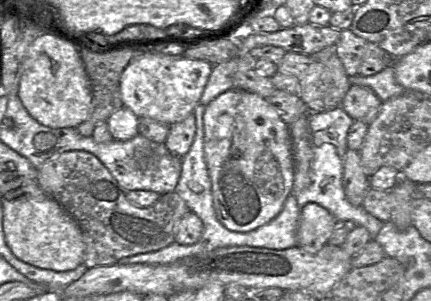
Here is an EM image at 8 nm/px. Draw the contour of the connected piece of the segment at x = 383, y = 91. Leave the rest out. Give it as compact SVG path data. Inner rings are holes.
M393 62L375 75L350 77L350 84L370 88L382 103L393 97L405 95L408 91L396 81Z

